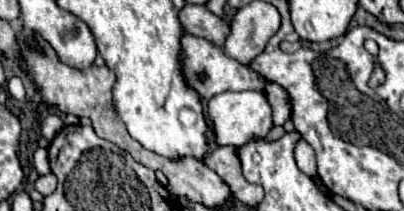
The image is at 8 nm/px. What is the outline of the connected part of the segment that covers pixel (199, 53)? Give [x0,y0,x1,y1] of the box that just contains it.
[182,32,266,100]

